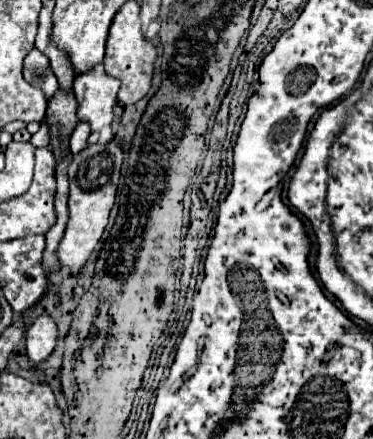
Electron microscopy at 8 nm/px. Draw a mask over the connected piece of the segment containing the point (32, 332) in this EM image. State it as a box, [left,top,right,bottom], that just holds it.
[27,316,57,362]

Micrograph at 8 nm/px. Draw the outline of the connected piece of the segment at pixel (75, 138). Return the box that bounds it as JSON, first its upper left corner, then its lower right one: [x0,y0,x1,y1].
[71,124,89,154]

